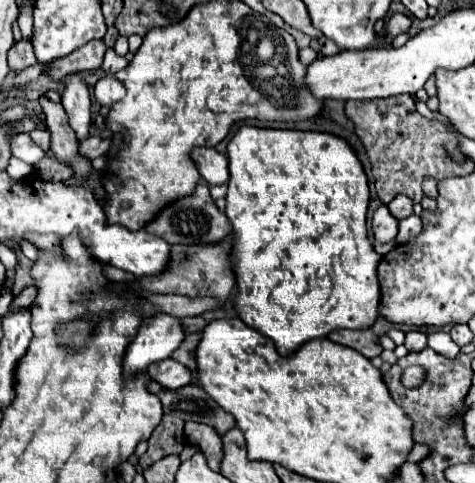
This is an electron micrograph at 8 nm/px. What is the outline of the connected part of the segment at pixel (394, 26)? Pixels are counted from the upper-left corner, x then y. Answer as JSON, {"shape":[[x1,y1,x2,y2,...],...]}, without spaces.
{"shape":[[390,16,388,24,386,24,386,40,384,40,384,44,390,46,392,40,394,40,398,34,408,32,408,28,410,28,410,18,408,18,408,16]]}

